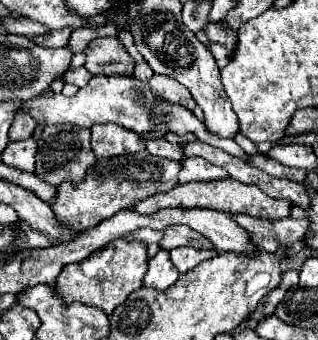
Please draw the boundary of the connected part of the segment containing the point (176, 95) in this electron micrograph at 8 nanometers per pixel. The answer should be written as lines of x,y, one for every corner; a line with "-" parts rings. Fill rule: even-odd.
154,74
154,78
150,80
150,86
152,86
152,90
160,98
164,98
164,100
168,100
172,104
184,106
188,110
192,110
196,106
196,102
192,100
192,94
188,92
188,88
184,88
178,80
172,80
172,78
166,78
164,75

